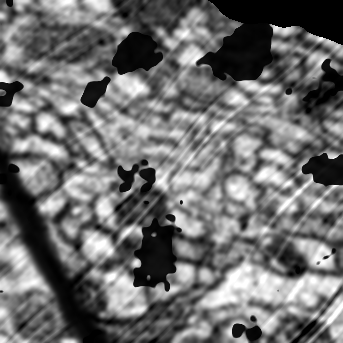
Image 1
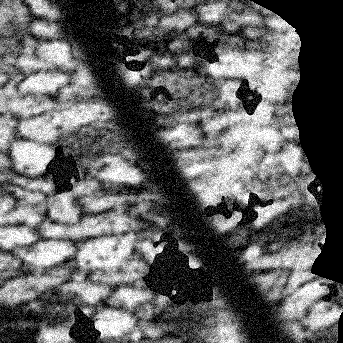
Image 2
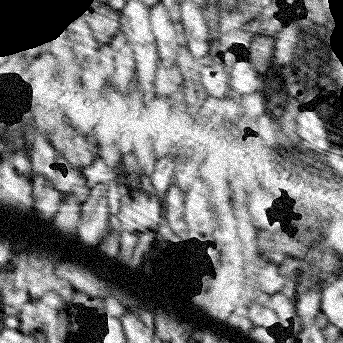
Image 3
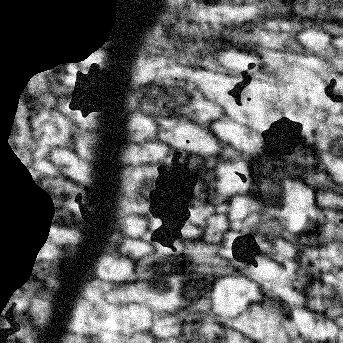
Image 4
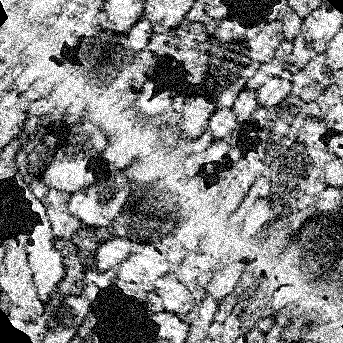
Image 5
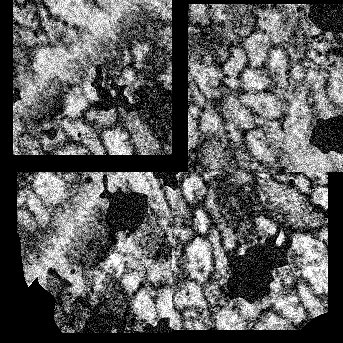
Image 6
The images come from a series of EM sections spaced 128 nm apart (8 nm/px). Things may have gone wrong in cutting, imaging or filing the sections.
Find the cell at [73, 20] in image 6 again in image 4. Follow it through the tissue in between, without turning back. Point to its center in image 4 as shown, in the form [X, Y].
[233, 290]

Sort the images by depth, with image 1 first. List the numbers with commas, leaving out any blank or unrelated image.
1, 5, 6, 3, 2, 4

